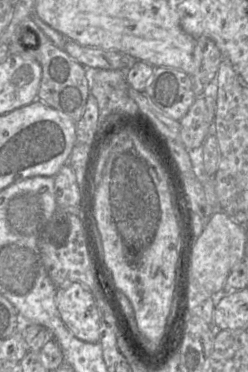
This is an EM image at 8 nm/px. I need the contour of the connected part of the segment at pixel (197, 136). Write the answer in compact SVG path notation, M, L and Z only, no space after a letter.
M197 97L187 114L179 121L181 141L187 150L202 147L207 136L212 133L215 100L211 97Z

